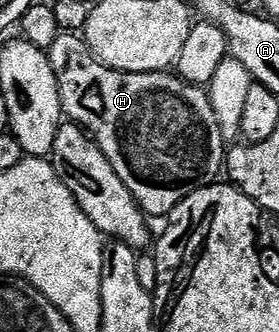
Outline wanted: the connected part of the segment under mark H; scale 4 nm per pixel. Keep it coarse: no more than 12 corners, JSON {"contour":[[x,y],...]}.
{"contour":[[78,33],[48,56],[65,118],[147,216],[219,182],[210,96],[106,67]]}

